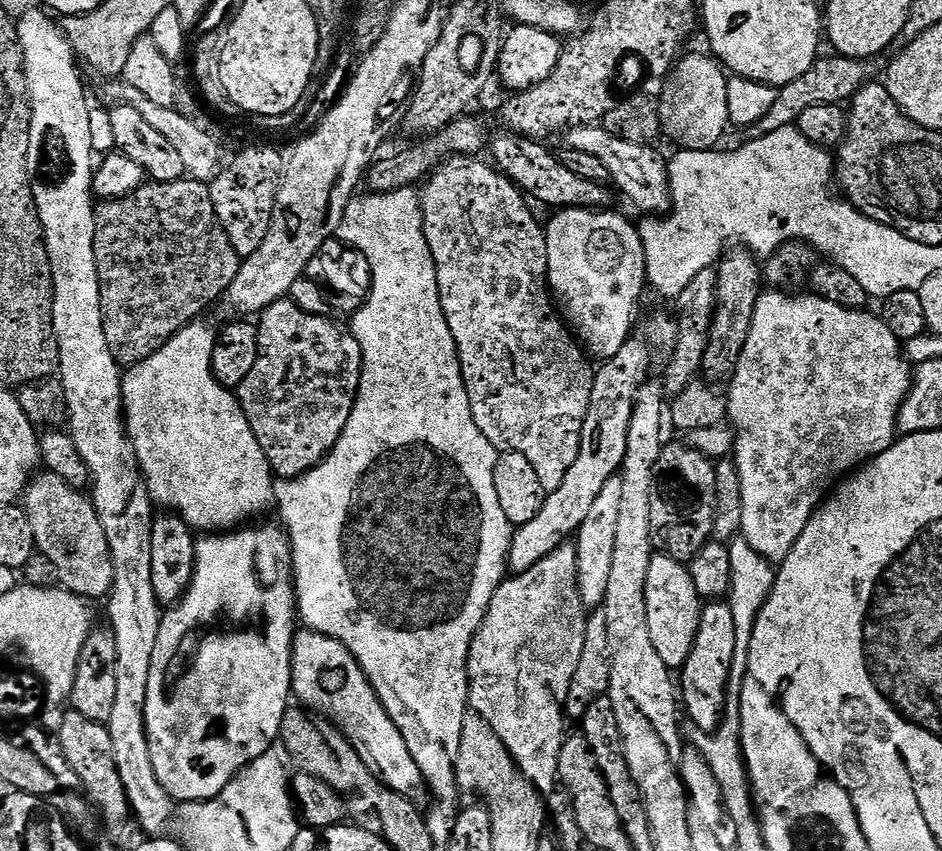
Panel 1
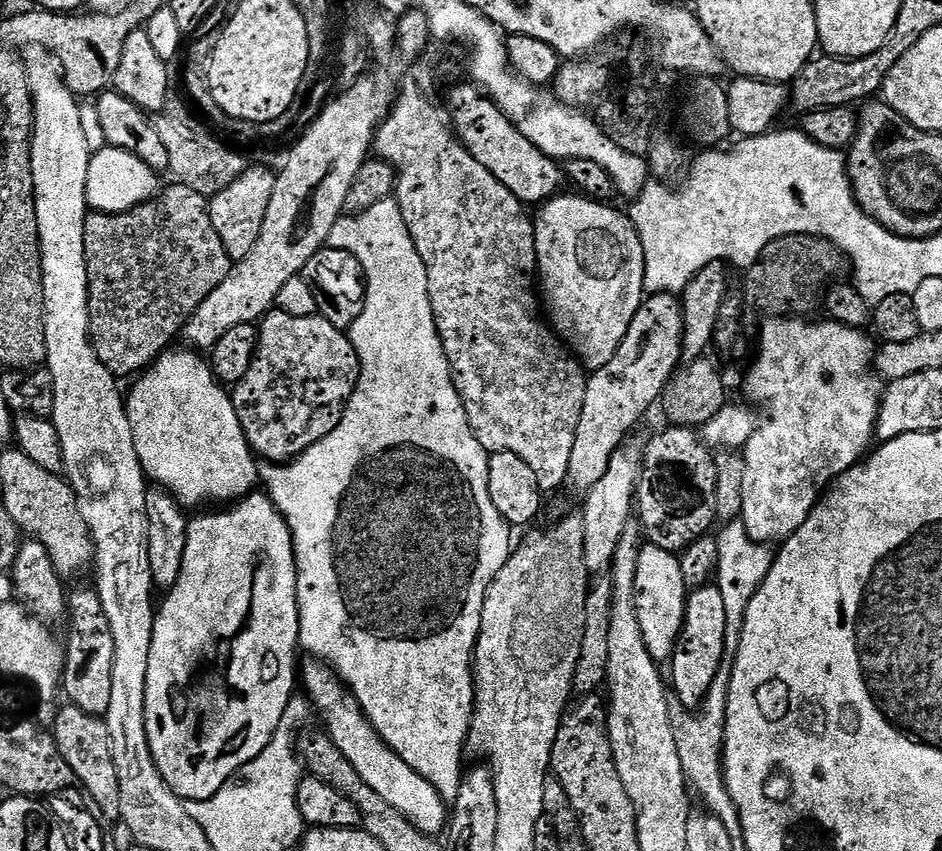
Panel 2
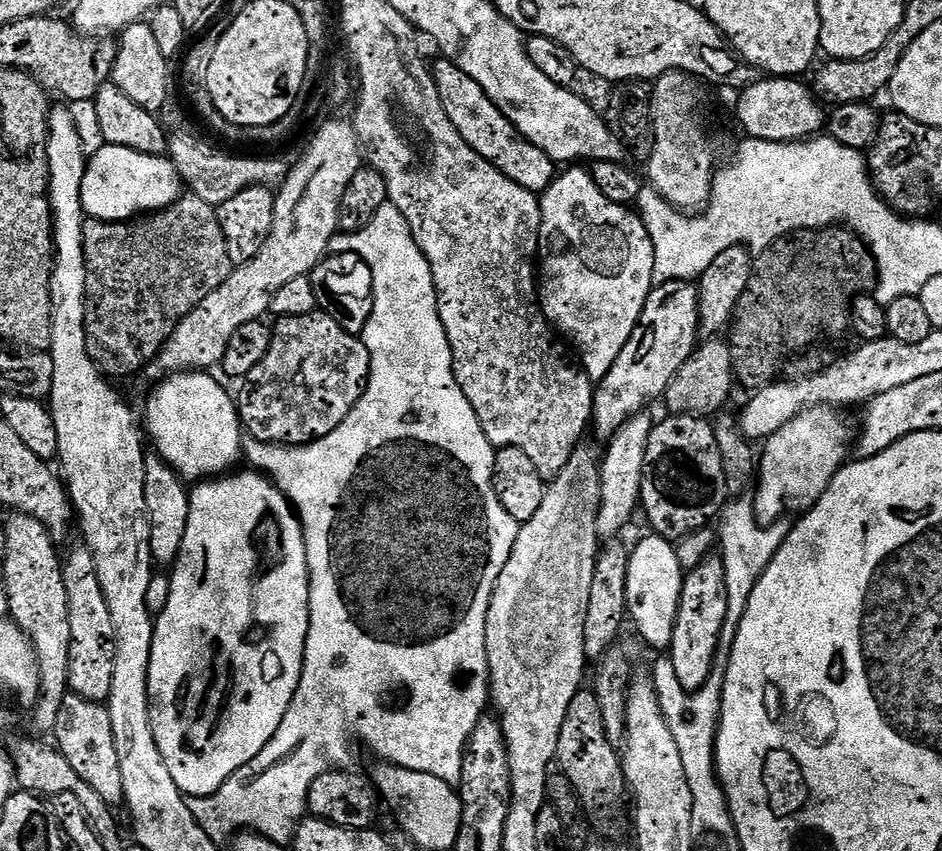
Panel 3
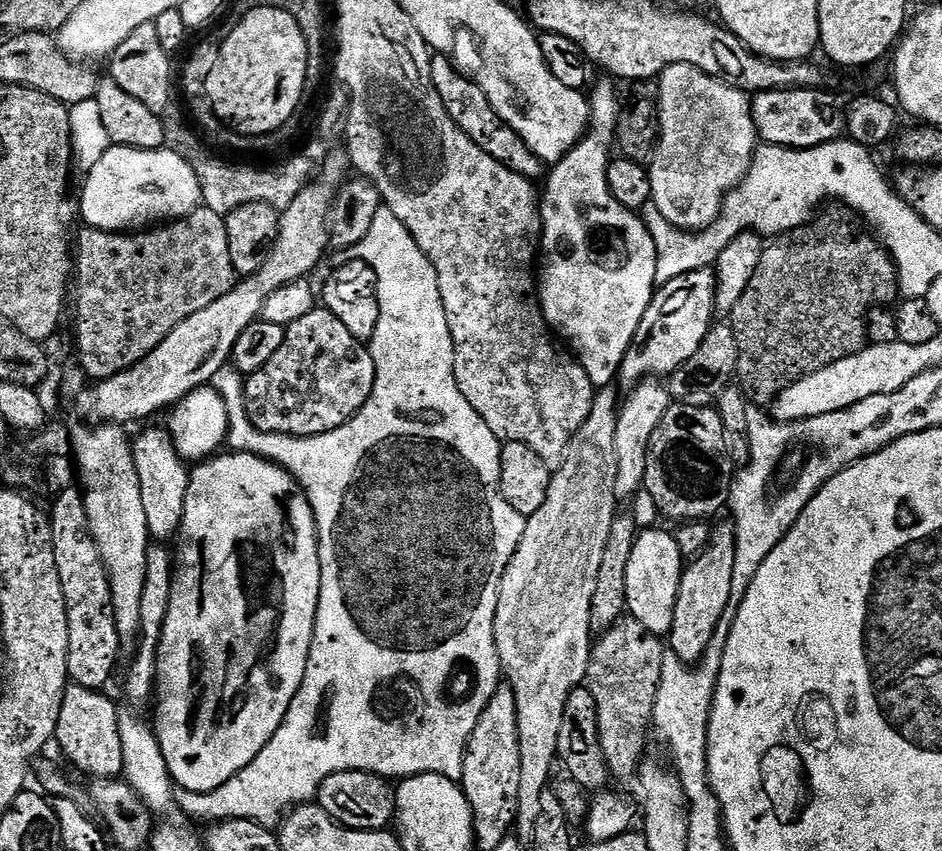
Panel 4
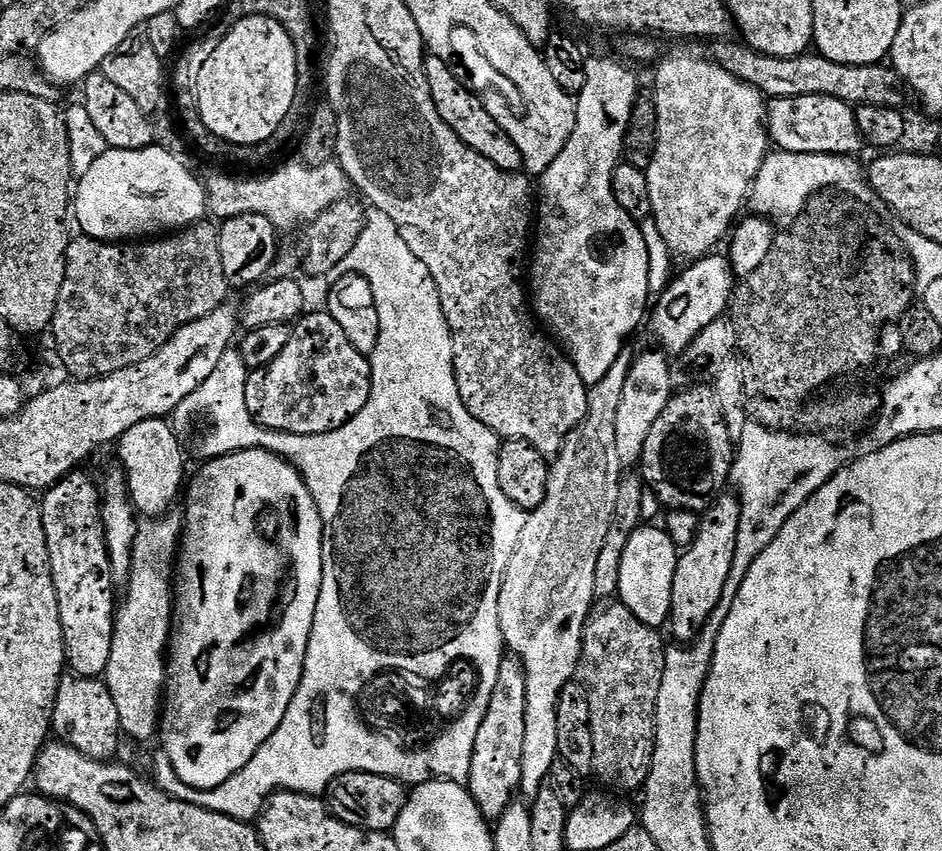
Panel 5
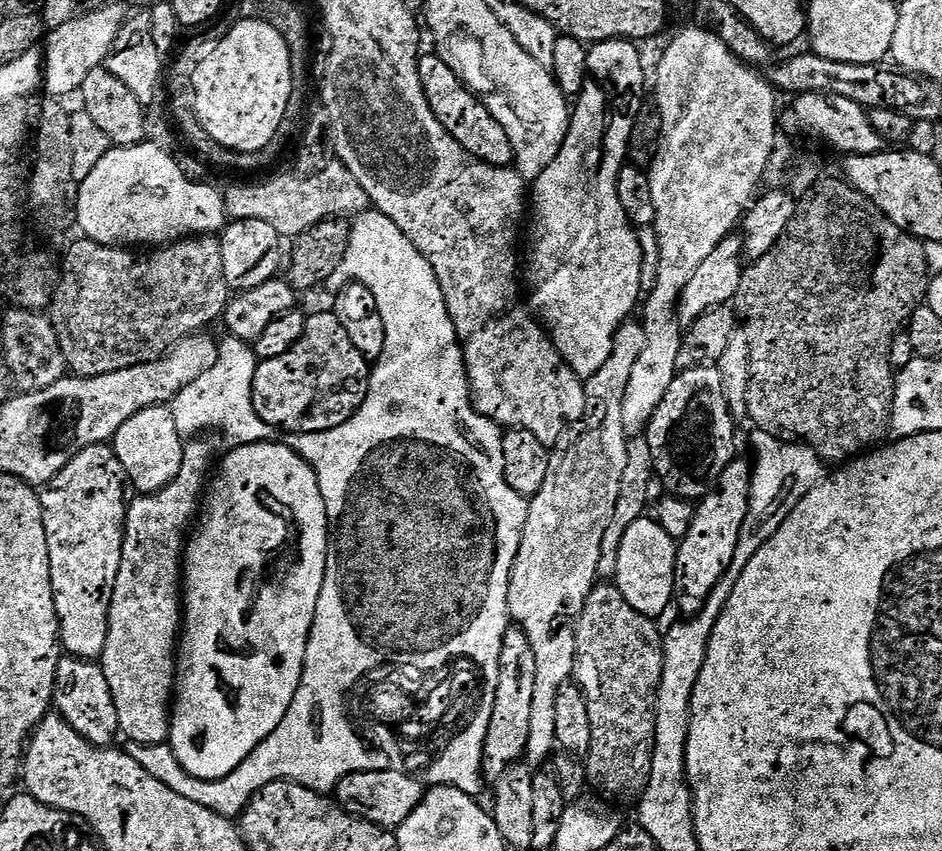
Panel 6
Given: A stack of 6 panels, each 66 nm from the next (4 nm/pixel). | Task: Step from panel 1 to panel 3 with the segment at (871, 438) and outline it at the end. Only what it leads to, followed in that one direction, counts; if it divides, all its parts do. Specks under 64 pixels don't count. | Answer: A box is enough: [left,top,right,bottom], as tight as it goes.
[754,407,854,526]

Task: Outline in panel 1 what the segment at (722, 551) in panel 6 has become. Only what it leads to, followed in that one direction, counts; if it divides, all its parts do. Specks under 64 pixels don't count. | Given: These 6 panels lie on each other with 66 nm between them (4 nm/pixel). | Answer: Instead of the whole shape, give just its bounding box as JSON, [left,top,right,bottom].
[678,602,734,734]

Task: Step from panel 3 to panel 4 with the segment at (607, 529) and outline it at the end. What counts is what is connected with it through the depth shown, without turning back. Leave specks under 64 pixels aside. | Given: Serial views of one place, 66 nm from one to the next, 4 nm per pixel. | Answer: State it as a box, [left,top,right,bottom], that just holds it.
[614,378,670,497]

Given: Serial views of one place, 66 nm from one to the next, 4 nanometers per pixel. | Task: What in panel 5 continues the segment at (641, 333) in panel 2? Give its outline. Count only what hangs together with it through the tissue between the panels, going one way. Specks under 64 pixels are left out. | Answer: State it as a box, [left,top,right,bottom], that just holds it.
[650,254,734,354]

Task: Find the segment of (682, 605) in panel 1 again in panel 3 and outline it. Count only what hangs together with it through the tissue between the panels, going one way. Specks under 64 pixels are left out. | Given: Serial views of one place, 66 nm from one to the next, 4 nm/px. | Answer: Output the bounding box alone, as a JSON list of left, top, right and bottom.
[628,534,686,649]

